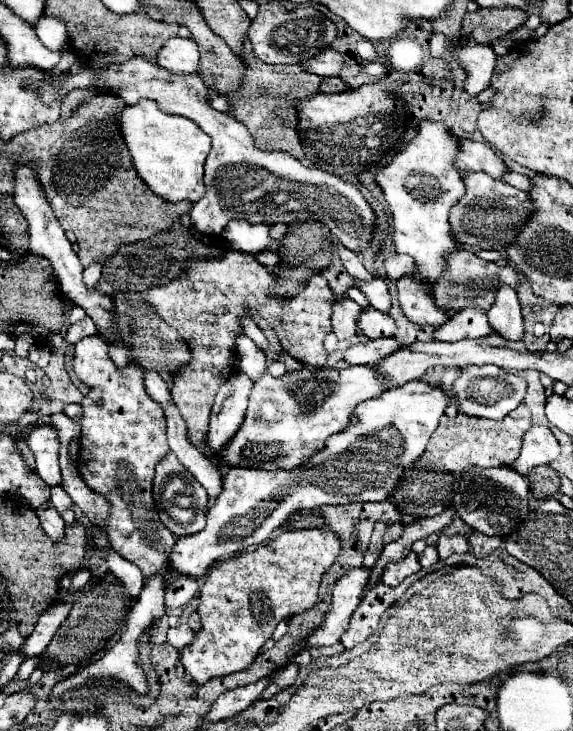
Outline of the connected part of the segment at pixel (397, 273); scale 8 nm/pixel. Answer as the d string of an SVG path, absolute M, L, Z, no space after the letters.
M389 254L385 258L385 268L387 268L387 276L391 280L397 280L405 274L413 274L415 272L415 262L409 256L403 254Z

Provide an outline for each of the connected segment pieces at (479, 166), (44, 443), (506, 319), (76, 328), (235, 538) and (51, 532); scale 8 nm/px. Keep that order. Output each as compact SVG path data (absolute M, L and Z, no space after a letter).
M473 140L461 142L457 166L461 172L485 172L489 176L495 176L497 180L503 180L503 176L511 172L509 166L503 162L503 158L489 144Z
M37 426L25 440L35 454L35 472L49 484L55 486L61 480L59 468L59 438L51 426Z
M503 286L499 288L495 302L491 310L487 312L491 326L497 334L501 334L507 340L521 340L523 336L523 314L521 314L521 302L513 288Z
M79 320L79 322L75 322L75 324L69 326L69 330L67 330L67 334L65 334L65 340L67 340L69 344L77 344L81 338L93 336L95 330L97 330L97 328L95 328L95 322L93 322L93 320Z
M413 380L403 386L391 388L383 392L379 398L361 402L355 410L355 424L347 426L343 432L333 434L327 440L323 452L315 454L309 462L295 470L257 470L257 468L231 468L223 478L223 492L215 500L215 504L207 510L207 526L205 530L189 536L177 538L169 562L167 572L173 576L191 576L199 580L205 576L209 566L217 560L233 556L237 552L247 550L253 544L261 544L277 530L283 522L287 522L289 514L301 508L317 508L323 504L351 504L351 502L383 502L389 500L395 484L399 484L403 470L411 466L425 450L429 436L435 432L439 418L443 416L451 396L447 396L439 386L431 386L423 380Z
M51 502L37 508L37 514L39 514L43 530L47 532L47 536L51 540L61 540L65 536L65 522L63 522L61 514L55 510L55 506Z

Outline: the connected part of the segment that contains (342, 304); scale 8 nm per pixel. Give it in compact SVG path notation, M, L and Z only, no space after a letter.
M339 298L333 306L333 334L339 340L347 340L357 330L357 318L363 312L363 308L353 302L351 298Z

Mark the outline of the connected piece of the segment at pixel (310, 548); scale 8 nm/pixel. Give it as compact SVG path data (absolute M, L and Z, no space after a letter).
M329 526L311 530L287 530L253 552L243 552L239 558L217 562L205 576L199 596L197 614L201 618L203 628L195 634L193 642L179 652L179 660L183 662L185 672L191 676L191 682L201 686L211 678L247 670L255 662L261 646L271 638L275 626L281 620L293 614L301 614L317 602L321 576L335 562L339 548L339 536Z

